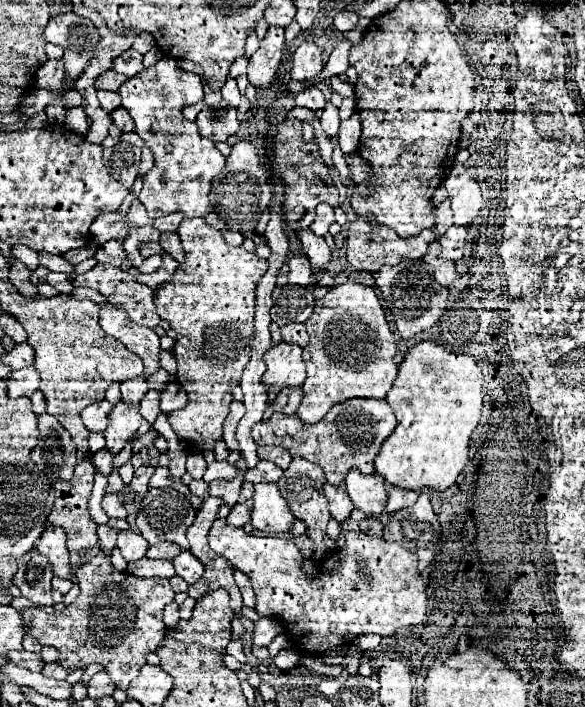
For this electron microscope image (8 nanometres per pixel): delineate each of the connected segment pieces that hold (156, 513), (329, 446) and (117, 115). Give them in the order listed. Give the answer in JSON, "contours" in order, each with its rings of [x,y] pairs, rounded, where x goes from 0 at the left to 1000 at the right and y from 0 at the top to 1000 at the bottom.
{"contours":[[[[292,689],[255,692],[234,726],[234,748],[258,771],[289,765],[320,777],[316,754],[333,731],[335,723],[306,694]]],[[[600,564],[586,573],[573,573],[545,595],[545,601],[518,601],[504,587],[470,584],[460,595],[446,595],[432,607],[432,621],[439,629],[477,629],[497,641],[497,646],[518,646],[552,661],[556,675],[566,686],[586,683],[600,658],[614,661],[621,669],[638,669],[638,652],[648,641],[655,624],[675,610],[679,593],[668,573],[658,564]]],[[[203,151],[203,154],[197,154],[197,157],[190,160],[190,165],[193,165],[193,174],[197,174],[203,182],[210,182],[210,185],[227,185],[227,182],[231,182],[227,168],[224,168],[224,163],[221,163],[217,154]]]]}

